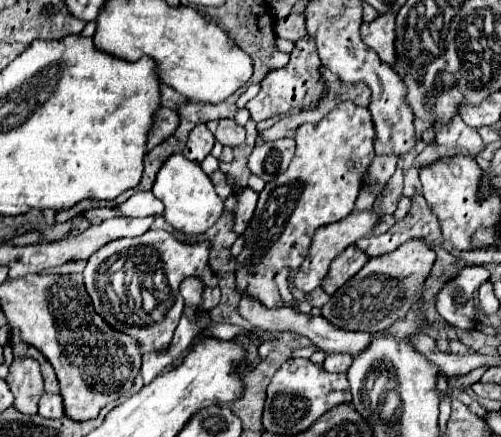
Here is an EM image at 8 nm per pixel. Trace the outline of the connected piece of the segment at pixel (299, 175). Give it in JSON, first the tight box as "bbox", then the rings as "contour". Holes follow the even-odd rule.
{"bbox":[235,102,375,308],"contour":[[[341,102],[341,106],[337,106],[333,112],[329,112],[319,124],[301,124],[297,128],[297,134],[295,134],[297,150],[295,150],[295,156],[293,156],[289,168],[277,180],[265,184],[265,188],[259,192],[259,202],[253,212],[253,218],[251,218],[249,226],[245,228],[245,232],[241,234],[241,238],[245,240],[245,246],[235,262],[235,290],[239,294],[253,298],[267,308],[283,306],[283,300],[273,282],[275,274],[283,268],[297,270],[301,266],[301,262],[305,260],[309,240],[315,234],[315,230],[321,226],[339,222],[347,214],[351,214],[357,194],[359,194],[357,178],[361,178],[361,170],[367,170],[367,166],[371,164],[371,160],[375,156],[373,134],[375,134],[375,130],[373,130],[369,110],[361,108],[361,106],[353,106],[353,102]],[[349,160],[357,160],[361,164],[359,170],[349,170],[347,168]]]}

